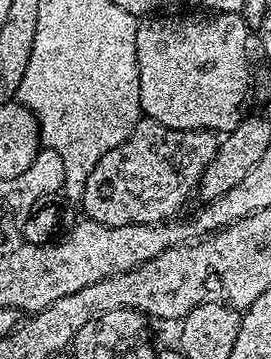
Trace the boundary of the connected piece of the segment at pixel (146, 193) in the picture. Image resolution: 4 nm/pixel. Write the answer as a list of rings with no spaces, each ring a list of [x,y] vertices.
[[[142,119],[119,147],[108,149],[95,163],[79,204],[86,218],[111,227],[156,225],[173,213],[201,184],[201,176],[215,155],[218,138],[207,129],[172,129]]]

